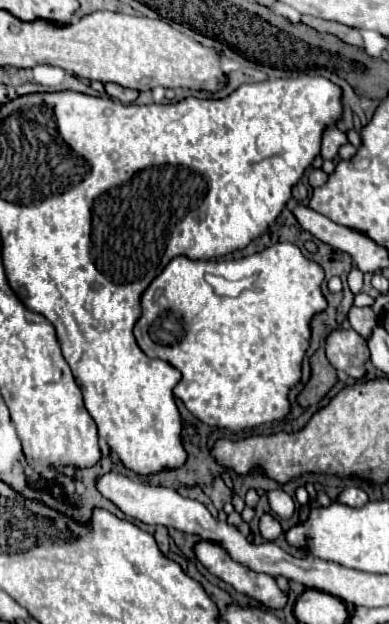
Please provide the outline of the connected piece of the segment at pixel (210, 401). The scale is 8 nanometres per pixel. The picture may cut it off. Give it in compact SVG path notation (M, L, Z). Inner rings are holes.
M292 242L274 244L248 258L226 260L190 260L176 256L162 274L150 284L142 296L142 318L134 326L138 346L152 358L160 358L180 370L182 380L174 388L174 396L204 424L226 428L232 432L250 430L260 424L282 420L290 412L290 390L302 380L302 360L310 346L310 322L328 306L322 294L324 270L308 260ZM206 272L258 276L256 290L244 290L240 296L216 296L204 282Z

